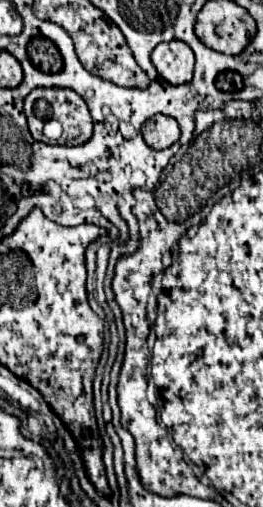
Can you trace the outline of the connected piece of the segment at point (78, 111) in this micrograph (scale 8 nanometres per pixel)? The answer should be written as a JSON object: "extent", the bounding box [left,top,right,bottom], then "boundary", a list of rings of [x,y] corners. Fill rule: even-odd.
{"extent":[25,88,93,146],"boundary":[[[35,88],[35,90],[25,98],[25,116],[27,116],[27,120],[29,120],[29,130],[31,130],[31,136],[33,136],[35,140],[39,140],[39,142],[49,142],[49,138],[43,136],[43,120],[39,120],[39,118],[46,119],[50,116],[50,104],[53,106],[53,118],[59,120],[61,126],[63,126],[61,138],[55,140],[55,142],[51,142],[51,144],[75,146],[75,144],[87,142],[87,140],[93,136],[93,120],[91,120],[91,114],[89,114],[89,110],[87,110],[85,100],[83,100],[79,94],[75,94],[75,92],[69,90],[69,88]],[[45,100],[47,100],[49,104],[47,104]],[[35,102],[37,102],[37,104],[35,104]]]}

